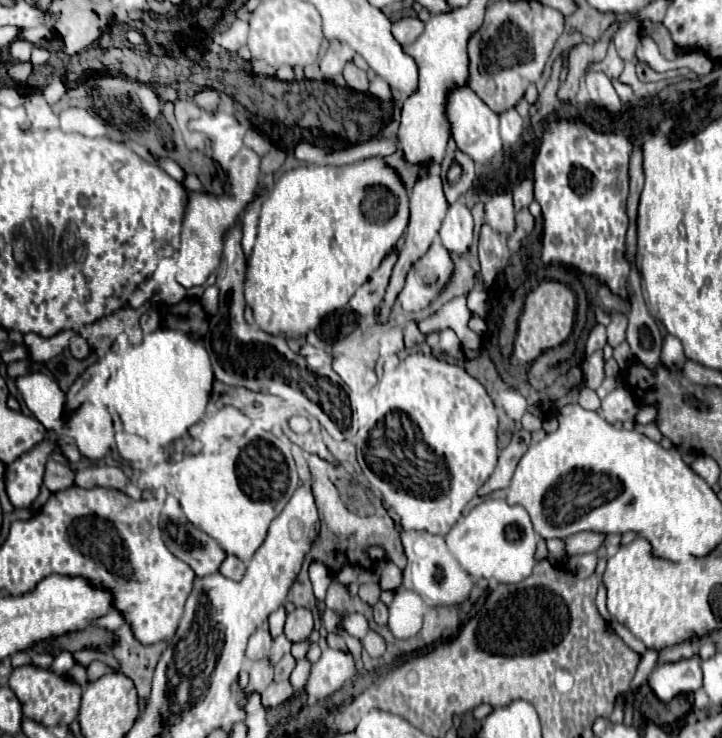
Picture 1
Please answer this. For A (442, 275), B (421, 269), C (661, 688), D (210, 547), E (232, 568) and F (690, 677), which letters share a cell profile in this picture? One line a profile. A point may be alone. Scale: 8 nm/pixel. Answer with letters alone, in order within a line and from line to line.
A B
C F
D
E

